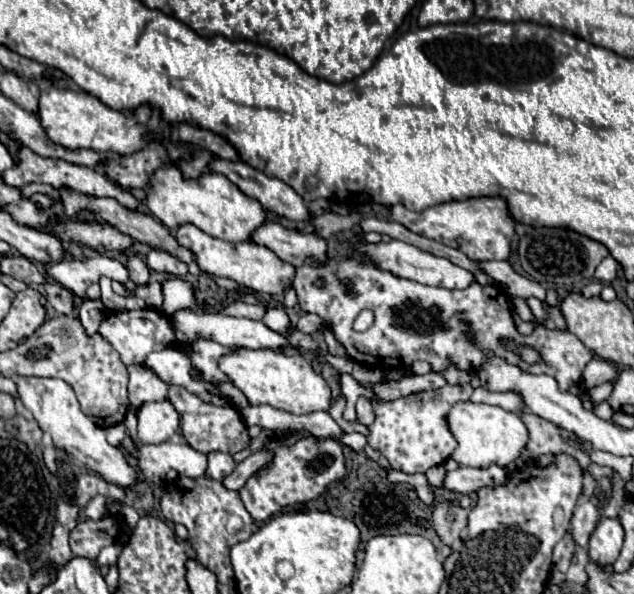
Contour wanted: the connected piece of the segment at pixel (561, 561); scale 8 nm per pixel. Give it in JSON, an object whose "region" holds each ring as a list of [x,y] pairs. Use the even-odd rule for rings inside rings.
{"region":[[[567,533],[553,549],[553,567],[559,569],[561,573],[567,571],[567,567],[571,565],[571,557],[575,553],[575,543],[573,543],[573,537],[571,533]]]}

